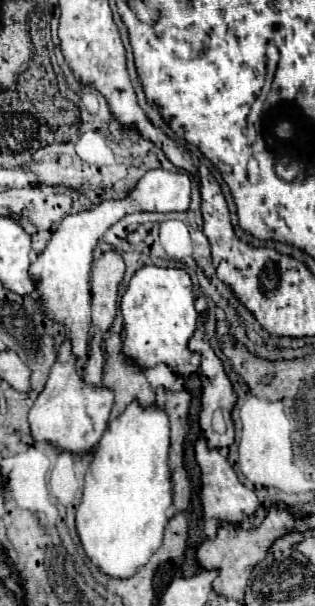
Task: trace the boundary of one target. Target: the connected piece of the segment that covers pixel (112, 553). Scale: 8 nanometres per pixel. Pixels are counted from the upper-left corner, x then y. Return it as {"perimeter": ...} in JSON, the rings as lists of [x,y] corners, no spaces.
{"perimeter":[[[132,402],[120,416],[110,420],[108,430],[104,432],[94,452],[94,460],[86,474],[82,504],[78,506],[78,512],[76,512],[76,530],[86,556],[106,576],[132,578],[162,544],[164,528],[174,512],[168,448],[170,448],[168,416],[156,406],[140,408],[138,402]]]}

